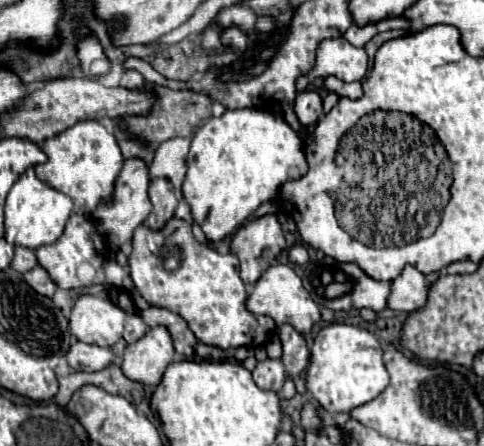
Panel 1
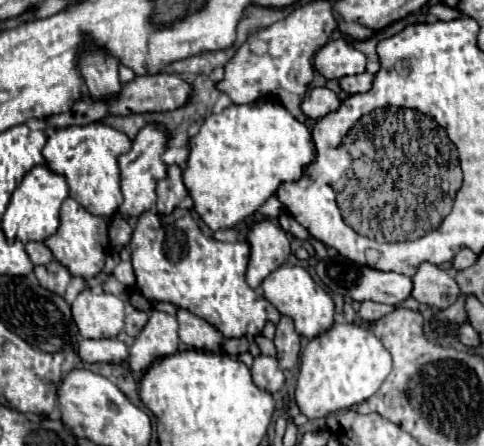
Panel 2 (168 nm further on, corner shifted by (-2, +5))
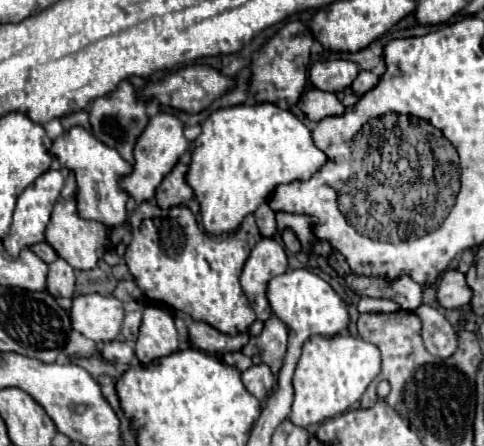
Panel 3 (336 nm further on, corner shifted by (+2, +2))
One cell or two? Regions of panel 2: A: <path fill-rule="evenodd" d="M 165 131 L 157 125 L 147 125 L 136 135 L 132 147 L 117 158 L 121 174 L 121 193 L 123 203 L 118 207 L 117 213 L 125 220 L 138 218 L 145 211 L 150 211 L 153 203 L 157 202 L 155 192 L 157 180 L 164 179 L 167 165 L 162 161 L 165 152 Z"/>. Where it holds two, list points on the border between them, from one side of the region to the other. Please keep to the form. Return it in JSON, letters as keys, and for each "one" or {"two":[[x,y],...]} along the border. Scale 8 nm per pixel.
{"A":"one"}

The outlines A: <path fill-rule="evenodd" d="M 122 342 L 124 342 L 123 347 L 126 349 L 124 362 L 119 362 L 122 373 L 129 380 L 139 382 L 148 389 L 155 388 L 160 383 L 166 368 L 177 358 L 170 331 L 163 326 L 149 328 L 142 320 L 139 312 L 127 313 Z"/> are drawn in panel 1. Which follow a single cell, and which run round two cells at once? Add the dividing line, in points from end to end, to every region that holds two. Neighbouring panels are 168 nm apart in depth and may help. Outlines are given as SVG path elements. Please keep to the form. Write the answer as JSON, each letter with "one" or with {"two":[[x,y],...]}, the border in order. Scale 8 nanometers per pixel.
{"A":{"two":[[149,328],[135,341],[124,344]]}}

